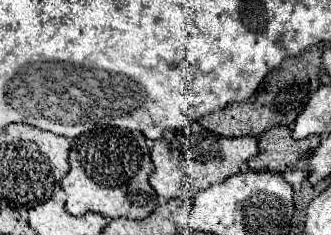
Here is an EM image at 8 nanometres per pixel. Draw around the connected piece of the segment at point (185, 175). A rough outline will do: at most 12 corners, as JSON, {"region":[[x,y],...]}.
{"region":[[199,122],[151,146],[149,184],[193,198],[241,170],[257,138],[223,138]]}

